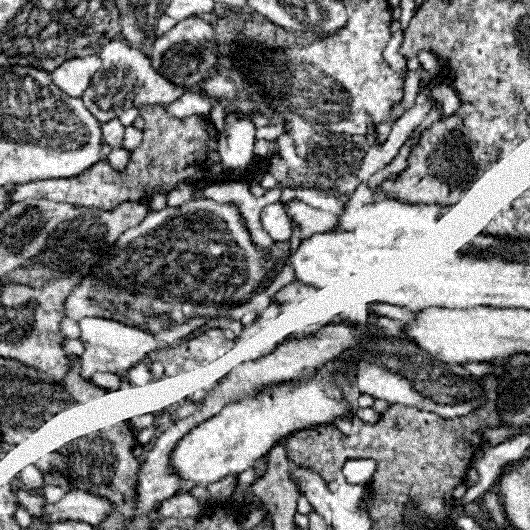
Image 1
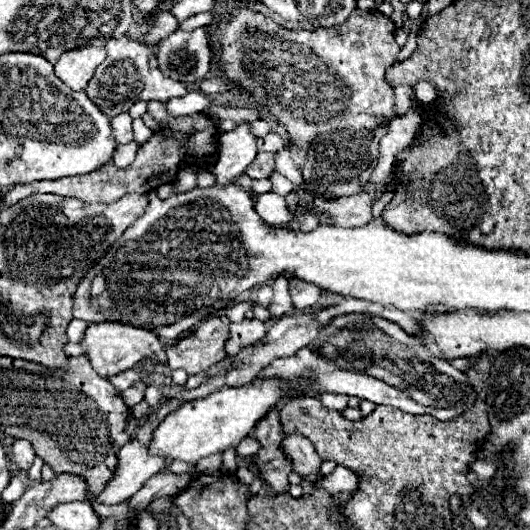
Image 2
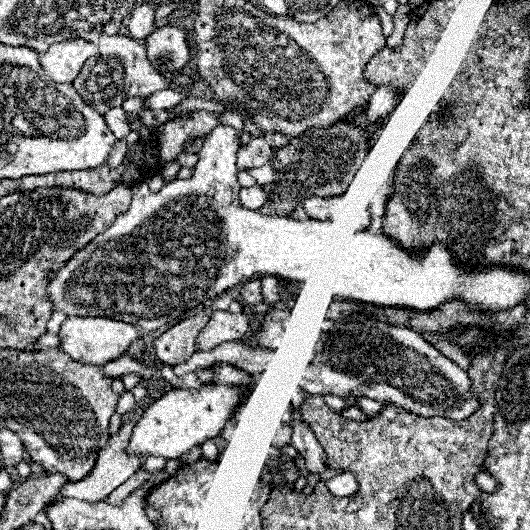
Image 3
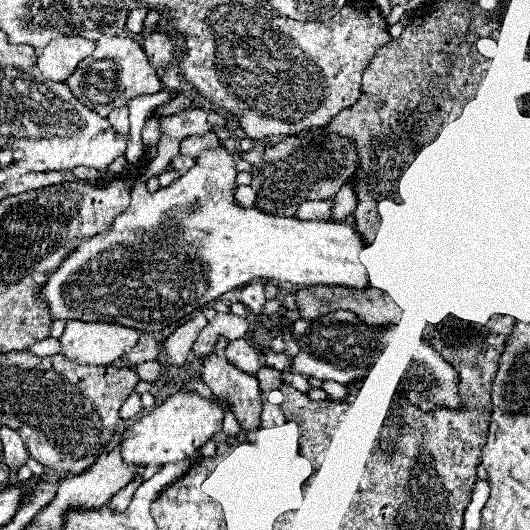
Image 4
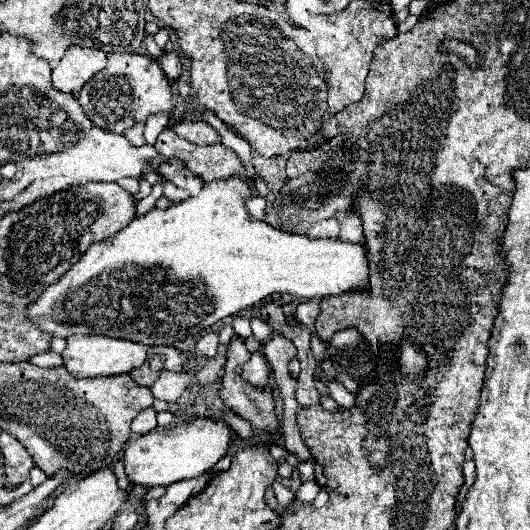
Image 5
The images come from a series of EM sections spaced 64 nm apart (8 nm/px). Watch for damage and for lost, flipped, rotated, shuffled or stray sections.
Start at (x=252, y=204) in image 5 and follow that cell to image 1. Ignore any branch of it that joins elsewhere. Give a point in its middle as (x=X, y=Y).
(x=273, y=218)

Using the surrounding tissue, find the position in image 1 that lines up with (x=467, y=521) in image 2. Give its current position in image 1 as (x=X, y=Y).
(x=473, y=517)

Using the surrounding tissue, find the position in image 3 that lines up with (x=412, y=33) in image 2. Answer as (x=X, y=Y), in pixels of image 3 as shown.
(x=398, y=26)

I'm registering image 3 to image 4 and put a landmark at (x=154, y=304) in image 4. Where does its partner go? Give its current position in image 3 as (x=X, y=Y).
(x=150, y=301)

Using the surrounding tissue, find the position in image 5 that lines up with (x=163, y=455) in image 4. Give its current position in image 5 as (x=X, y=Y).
(x=177, y=470)

